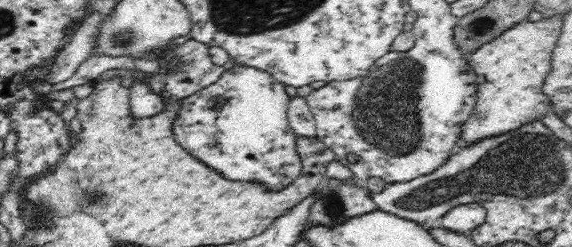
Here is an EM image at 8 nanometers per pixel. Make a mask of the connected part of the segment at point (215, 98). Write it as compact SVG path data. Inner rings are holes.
M237 64L225 70L214 84L179 100L180 108L172 123L175 141L185 151L191 151L195 159L215 169L229 181L254 181L271 191L285 189L295 177L299 177L303 166L301 156L297 153L298 135L287 119L290 97L285 92L285 86L269 72Z

